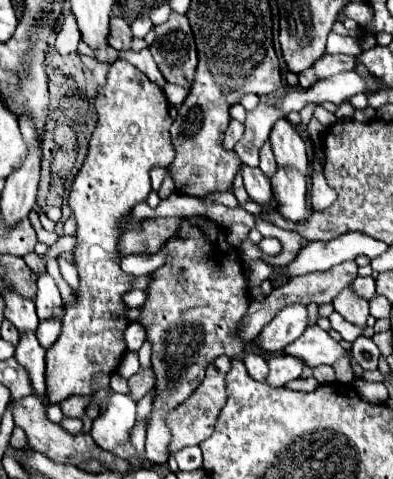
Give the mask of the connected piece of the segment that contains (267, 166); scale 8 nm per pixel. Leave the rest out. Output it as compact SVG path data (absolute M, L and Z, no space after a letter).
M267 140L260 149L259 156L259 168L264 174L267 174L269 178L272 178L277 170L277 163L275 161L269 140Z

